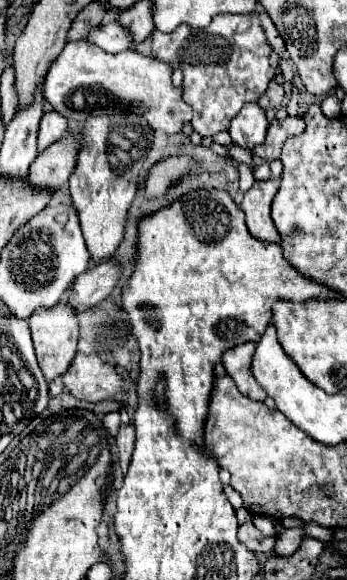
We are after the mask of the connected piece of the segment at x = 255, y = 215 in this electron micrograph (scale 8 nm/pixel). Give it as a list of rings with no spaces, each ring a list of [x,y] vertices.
[[[270,179],[270,181],[256,181],[244,195],[240,209],[246,215],[246,225],[248,231],[260,239],[260,241],[270,241],[270,243],[280,243],[282,237],[270,217],[270,205],[272,199],[278,191],[280,181]]]

